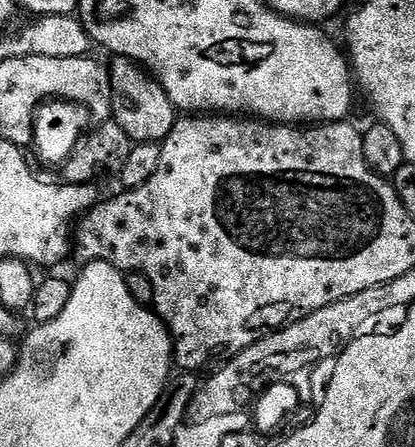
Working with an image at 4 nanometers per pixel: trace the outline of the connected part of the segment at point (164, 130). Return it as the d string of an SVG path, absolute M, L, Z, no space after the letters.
M115 56L109 64L110 95L113 97L112 119L134 143L160 143L174 130L178 111L166 90L137 63Z

